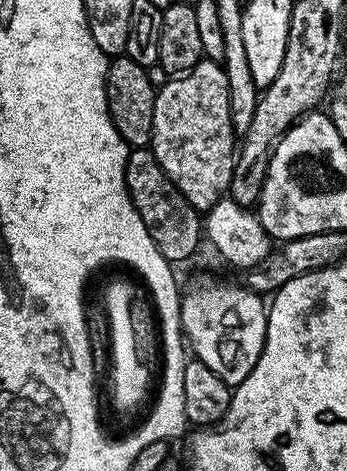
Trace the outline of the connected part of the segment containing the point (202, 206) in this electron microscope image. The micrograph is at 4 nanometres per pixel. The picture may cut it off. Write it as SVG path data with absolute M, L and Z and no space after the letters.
M202 59L182 76L172 76L164 86L157 89L153 107L153 131L149 146L157 163L169 175L169 179L185 195L190 205L200 211L211 209L224 200L230 190L235 158L237 156L237 134L229 111L229 79L225 79L222 64Z

